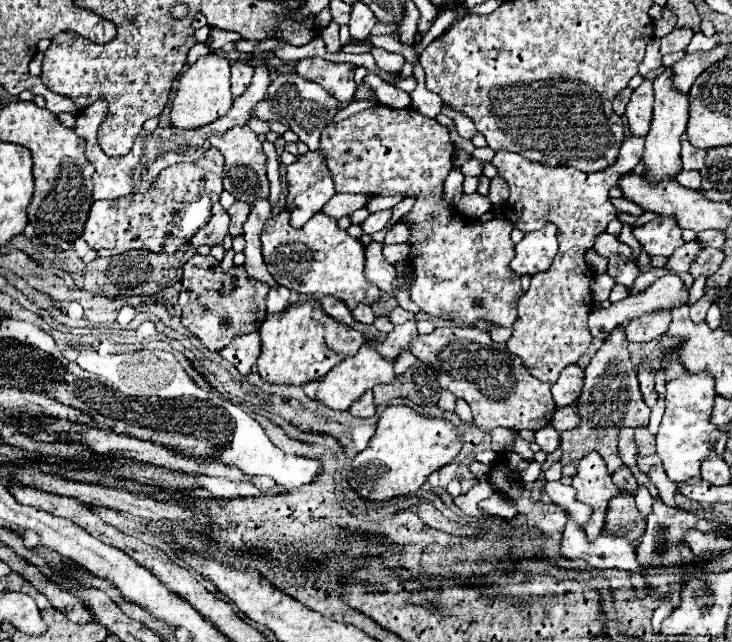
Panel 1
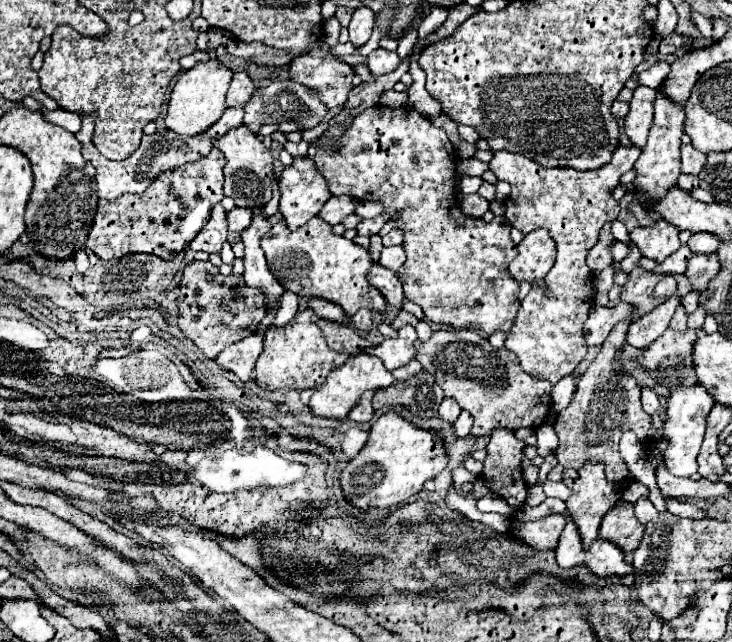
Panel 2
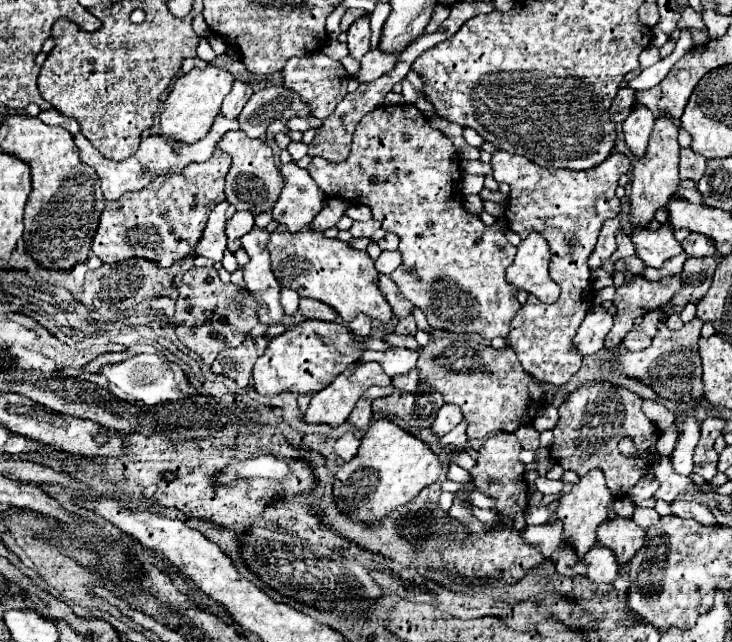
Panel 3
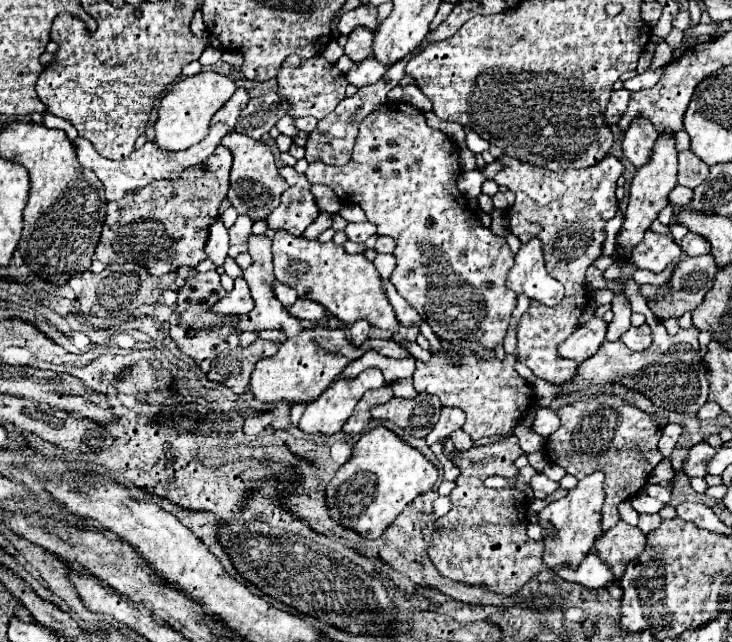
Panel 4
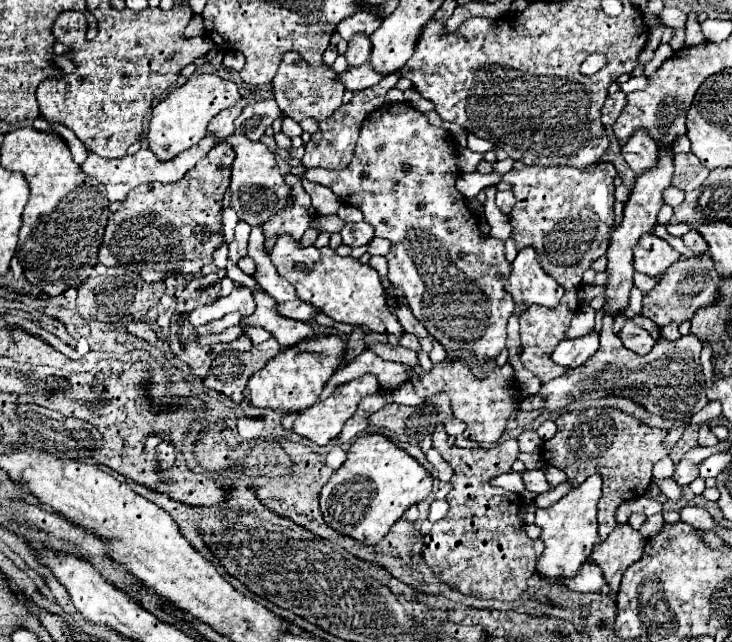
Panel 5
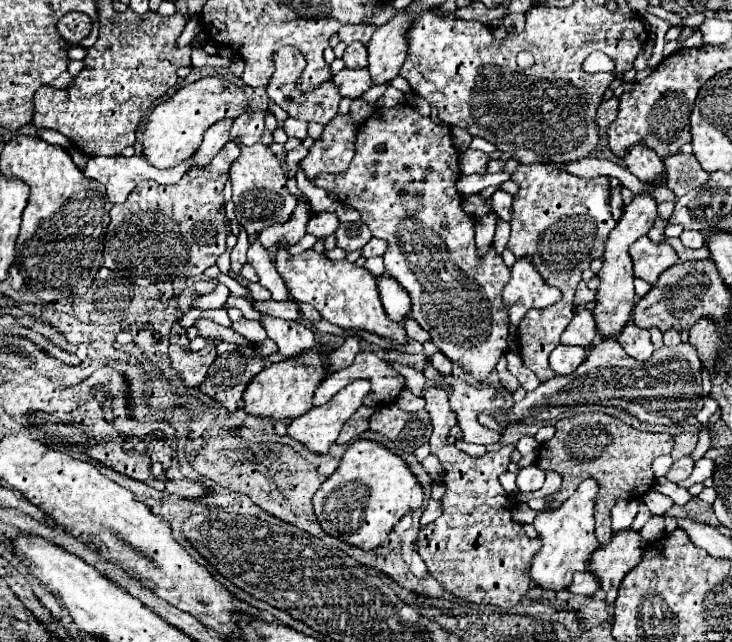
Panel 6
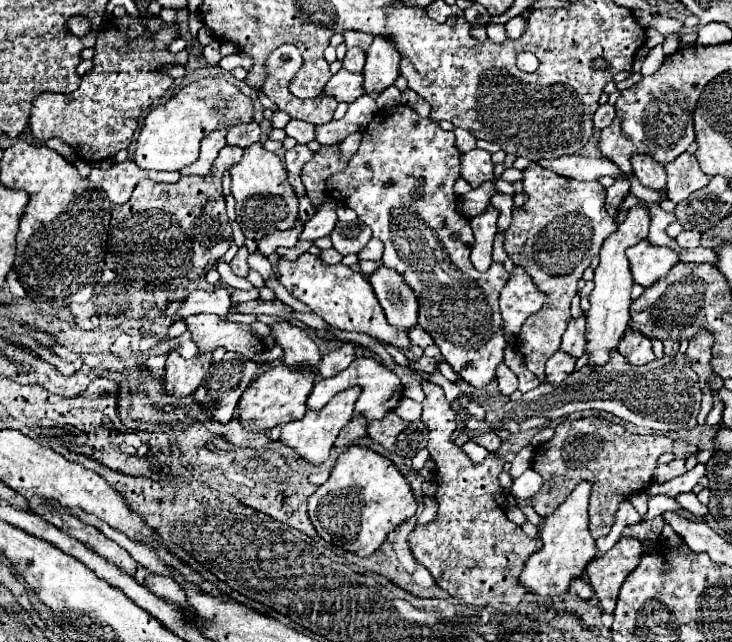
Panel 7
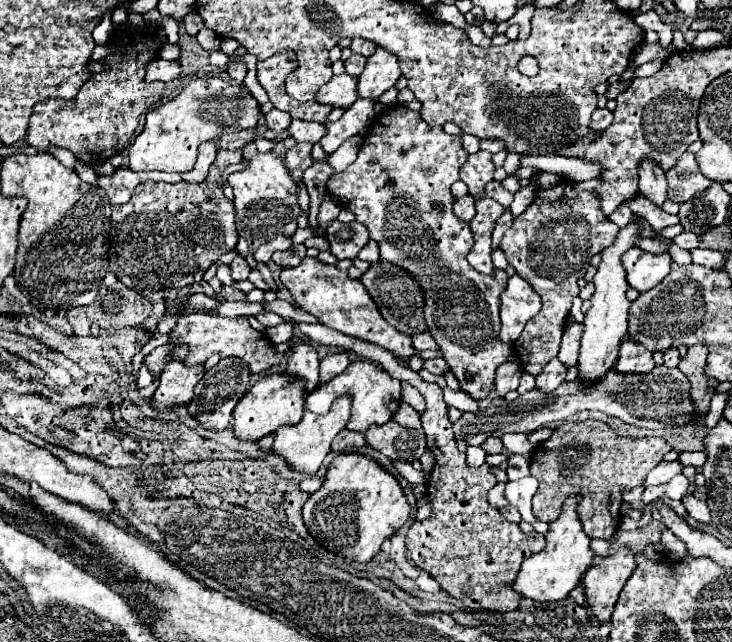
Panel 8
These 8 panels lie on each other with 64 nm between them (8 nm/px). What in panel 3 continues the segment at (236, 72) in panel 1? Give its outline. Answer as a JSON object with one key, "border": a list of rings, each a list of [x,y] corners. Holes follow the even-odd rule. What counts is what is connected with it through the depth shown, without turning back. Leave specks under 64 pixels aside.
{"border":[[[234,80],[234,84],[232,84],[232,90],[230,90],[230,94],[224,98],[224,102],[222,102],[222,110],[220,110],[220,114],[224,114],[224,116],[228,116],[228,118],[236,118],[238,116],[238,112],[244,108],[244,104],[248,102],[248,98],[252,96],[252,86],[250,84],[246,84],[246,82],[242,82],[242,80]]]}

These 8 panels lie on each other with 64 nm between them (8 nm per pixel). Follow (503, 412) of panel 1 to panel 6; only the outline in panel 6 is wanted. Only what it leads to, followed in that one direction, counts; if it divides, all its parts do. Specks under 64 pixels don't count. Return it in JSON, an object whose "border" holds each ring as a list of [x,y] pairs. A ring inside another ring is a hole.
{"border":[[[440,374],[440,380],[426,380],[426,386],[424,386],[424,390],[422,392],[426,392],[428,390],[428,386],[438,386],[438,388],[444,388],[446,392],[448,392],[448,396],[450,396],[450,406],[452,406],[452,410],[456,412],[456,416],[458,416],[458,424],[460,424],[460,428],[462,428],[462,432],[464,432],[464,440],[466,442],[474,442],[474,444],[484,444],[484,446],[488,446],[488,444],[496,444],[498,440],[500,440],[501,435],[498,430],[490,430],[490,428],[486,428],[486,426],[482,426],[480,422],[478,422],[478,414],[488,414],[488,416],[492,416],[492,418],[496,418],[498,414],[502,414],[504,412],[504,406],[506,406],[506,398],[492,386],[492,384],[484,384],[484,386],[470,386],[468,382],[464,382],[460,376],[456,376],[456,374]]]}

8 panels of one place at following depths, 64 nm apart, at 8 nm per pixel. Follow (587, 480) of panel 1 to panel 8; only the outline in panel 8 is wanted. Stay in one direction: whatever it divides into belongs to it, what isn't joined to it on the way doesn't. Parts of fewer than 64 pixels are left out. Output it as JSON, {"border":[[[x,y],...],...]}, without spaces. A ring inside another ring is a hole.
{"border":[[[576,494],[566,498],[558,520],[550,522],[550,530],[546,532],[544,550],[522,562],[522,570],[518,572],[518,578],[514,580],[514,590],[520,592],[522,596],[538,600],[538,602],[562,600],[570,594],[572,588],[580,584],[584,572],[592,566],[594,552],[590,548],[590,538],[586,536],[580,514],[578,514],[580,500],[582,496],[576,496]]]}

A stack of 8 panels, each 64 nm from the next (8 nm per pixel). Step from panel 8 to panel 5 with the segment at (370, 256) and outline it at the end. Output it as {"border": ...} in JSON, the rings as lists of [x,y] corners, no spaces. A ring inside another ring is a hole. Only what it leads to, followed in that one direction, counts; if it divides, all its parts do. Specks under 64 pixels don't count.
{"border":[[[372,238],[372,242],[370,242],[370,246],[368,246],[368,252],[370,254],[378,254],[378,256],[386,256],[386,252],[390,250],[390,240],[386,240],[386,238]]]}

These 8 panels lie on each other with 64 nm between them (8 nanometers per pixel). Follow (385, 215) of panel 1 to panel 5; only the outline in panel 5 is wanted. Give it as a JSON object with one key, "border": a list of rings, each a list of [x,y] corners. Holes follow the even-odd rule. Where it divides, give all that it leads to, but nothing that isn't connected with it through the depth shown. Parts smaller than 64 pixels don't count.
{"border":[[[358,222],[358,224],[344,224],[342,228],[342,240],[344,244],[356,248],[356,246],[362,246],[362,244],[368,244],[372,238],[374,238],[374,230],[370,224],[366,222]]]}

